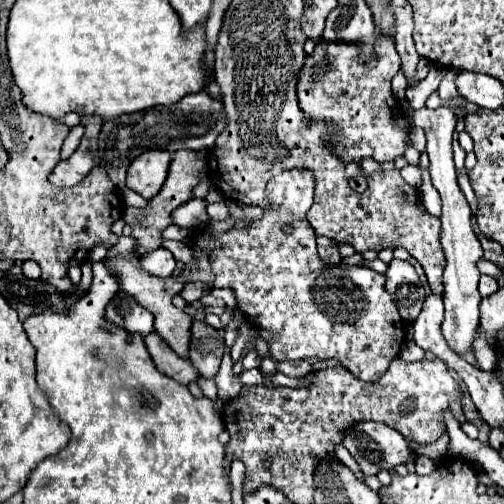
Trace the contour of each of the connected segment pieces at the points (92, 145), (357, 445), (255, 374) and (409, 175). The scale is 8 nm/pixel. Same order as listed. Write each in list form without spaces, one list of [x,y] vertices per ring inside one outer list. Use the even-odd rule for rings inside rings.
[[[81,117],[81,123],[85,125],[85,135],[81,139],[79,149],[68,159],[61,160],[49,180],[59,187],[72,187],[83,180],[83,177],[99,163],[97,159],[97,135],[101,131],[103,119],[101,117]]]
[[[363,421],[349,427],[343,433],[343,445],[359,463],[363,475],[377,475],[379,469],[407,463],[413,455],[399,431],[377,421]]]
[[[249,369],[249,371],[243,371],[241,375],[241,383],[243,385],[263,385],[263,387],[273,387],[273,383],[261,375],[259,369]]]
[[[405,165],[405,167],[401,169],[401,177],[403,177],[405,183],[409,183],[411,187],[419,187],[419,185],[421,185],[421,171],[419,171],[419,167]]]

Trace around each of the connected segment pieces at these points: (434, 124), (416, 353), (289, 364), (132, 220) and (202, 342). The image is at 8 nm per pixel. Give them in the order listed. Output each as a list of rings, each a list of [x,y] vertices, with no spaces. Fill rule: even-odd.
[[[455,95],[451,99],[451,105],[439,105],[437,109],[419,109],[413,113],[413,123],[427,133],[427,155],[429,155],[429,171],[431,171],[431,183],[439,191],[443,201],[441,211],[441,247],[447,259],[445,271],[443,271],[443,301],[445,301],[445,319],[443,319],[443,337],[447,345],[457,353],[473,353],[473,339],[479,331],[479,303],[481,295],[477,291],[479,283],[479,269],[477,261],[483,257],[481,243],[473,231],[471,223],[471,209],[465,201],[463,191],[457,185],[457,171],[453,165],[453,149],[451,139],[457,125],[457,111],[455,107],[465,107],[465,99],[461,95]]]
[[[410,339],[401,348],[399,356],[407,362],[414,362],[424,359],[425,352]]]
[[[281,361],[277,363],[277,371],[289,377],[305,377],[313,371],[313,365],[309,361]]]
[[[177,151],[175,157],[173,157],[173,161],[171,161],[171,167],[169,167],[167,181],[165,181],[163,189],[159,191],[159,195],[153,197],[153,199],[149,201],[149,205],[143,207],[143,209],[127,207],[127,223],[129,223],[131,229],[133,229],[131,237],[135,237],[137,243],[139,243],[135,255],[145,255],[147,251],[153,251],[153,249],[157,249],[157,247],[161,245],[161,231],[163,231],[167,225],[171,225],[171,219],[169,219],[171,211],[173,211],[175,207],[179,207],[181,203],[185,203],[185,201],[191,199],[191,189],[193,189],[193,187],[197,185],[197,181],[199,181],[197,175],[199,175],[201,171],[205,171],[205,169],[207,169],[207,163],[205,163],[199,155],[193,155],[193,151]]]
[[[195,321],[191,327],[191,343],[189,343],[189,359],[199,369],[201,377],[211,379],[217,375],[221,357],[225,353],[223,333],[213,329],[207,323]]]

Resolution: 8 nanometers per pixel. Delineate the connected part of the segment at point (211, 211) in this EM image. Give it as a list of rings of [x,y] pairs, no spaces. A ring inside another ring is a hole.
[[[219,201],[219,203],[207,203],[207,215],[209,215],[209,219],[223,221],[223,219],[227,219],[229,211],[227,211],[223,201]]]

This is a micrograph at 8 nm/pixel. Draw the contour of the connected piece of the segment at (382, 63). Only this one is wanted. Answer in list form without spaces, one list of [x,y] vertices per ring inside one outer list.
[[[377,31],[377,45],[375,45],[373,59],[363,65],[363,63],[359,63],[357,55],[359,55],[359,49],[351,43],[327,43],[327,41],[317,43],[313,55],[307,55],[301,75],[299,75],[299,83],[297,83],[299,105],[311,119],[327,119],[335,125],[335,129],[337,129],[335,153],[343,161],[347,161],[347,163],[353,159],[361,161],[363,157],[373,157],[379,163],[393,161],[395,157],[403,155],[405,139],[407,139],[403,113],[391,91],[391,79],[397,75],[401,59],[395,51],[393,39],[381,35],[381,31]]]

